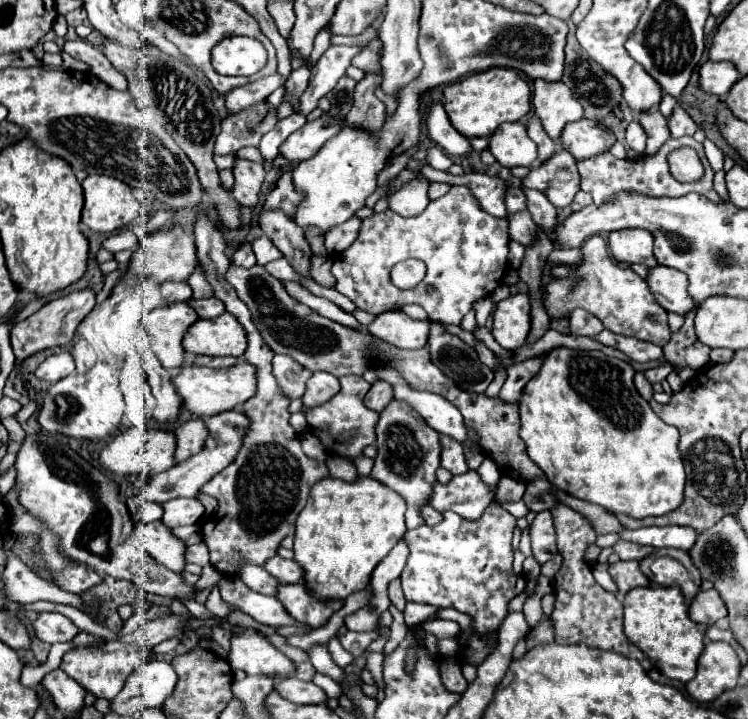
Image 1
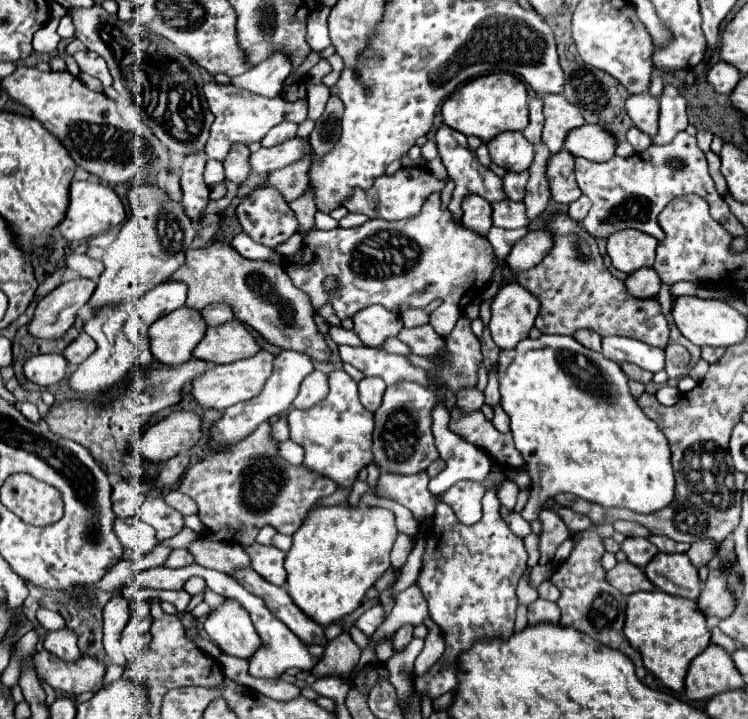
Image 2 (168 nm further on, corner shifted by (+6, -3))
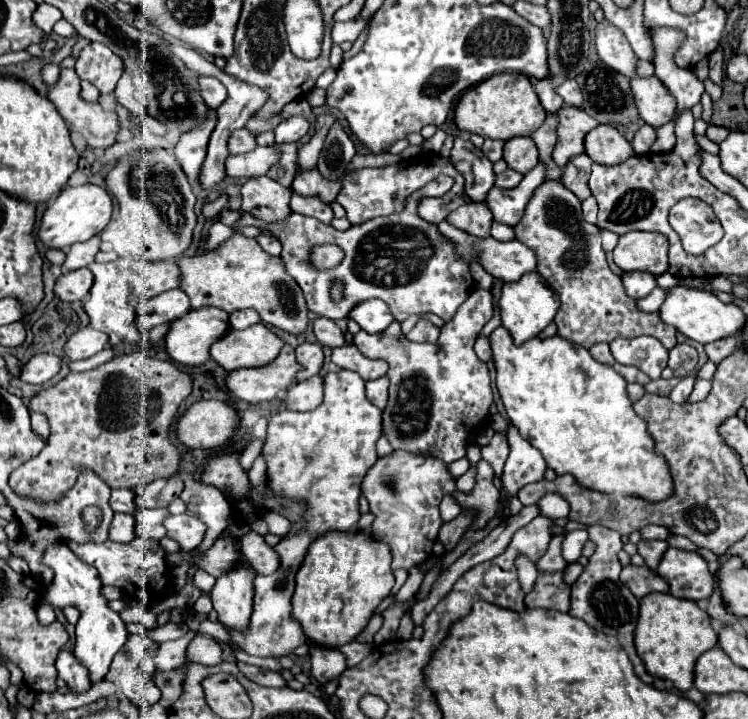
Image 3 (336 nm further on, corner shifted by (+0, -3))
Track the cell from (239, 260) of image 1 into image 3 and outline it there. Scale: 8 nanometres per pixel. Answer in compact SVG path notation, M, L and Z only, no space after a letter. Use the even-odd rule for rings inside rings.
M258 236L256 240L258 240L258 244L260 244L268 254L272 254L272 256L280 256L280 252L282 252L282 244L280 244L276 238L272 238L272 236Z

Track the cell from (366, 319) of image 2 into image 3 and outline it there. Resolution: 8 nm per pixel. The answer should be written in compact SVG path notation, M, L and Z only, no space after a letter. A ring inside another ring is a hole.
M374 298L374 300L362 300L358 306L350 310L350 318L360 324L362 330L368 334L378 334L386 330L386 326L394 320L390 310L386 308L386 302Z

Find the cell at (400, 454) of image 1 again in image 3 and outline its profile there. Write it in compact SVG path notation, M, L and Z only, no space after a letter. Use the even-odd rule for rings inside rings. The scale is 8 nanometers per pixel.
M476 288L458 308L456 316L442 328L438 344L416 344L406 340L398 322L392 322L380 334L368 334L360 330L354 336L354 344L362 354L366 354L368 358L380 358L388 362L386 376L390 378L390 400L388 406L384 408L382 424L384 424L384 434L388 436L394 450L408 450L422 456L434 456L444 460L446 464L466 456L466 446L472 436L472 430L476 432L478 428L482 428L482 424L488 420L488 410L492 406L488 368L474 354L474 342L478 338L478 332L492 318L492 312L494 312L492 294L488 290Z

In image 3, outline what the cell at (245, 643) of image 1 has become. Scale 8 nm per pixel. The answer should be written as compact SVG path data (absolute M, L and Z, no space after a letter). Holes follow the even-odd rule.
M238 564L234 572L226 572L214 584L210 592L214 610L220 616L220 624L234 630L244 630L252 614L256 570L250 564Z

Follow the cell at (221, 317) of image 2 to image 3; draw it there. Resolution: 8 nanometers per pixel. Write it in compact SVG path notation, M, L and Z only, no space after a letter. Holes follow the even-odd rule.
M240 310L240 312L232 312L230 314L230 326L236 328L236 330L248 328L248 326L258 324L258 322L260 322L260 316L254 310Z

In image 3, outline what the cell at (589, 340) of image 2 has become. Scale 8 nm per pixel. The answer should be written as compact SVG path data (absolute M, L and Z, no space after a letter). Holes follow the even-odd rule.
M594 344L594 346L590 348L590 354L592 354L592 358L598 360L600 364L608 364L608 366L614 364L614 358L612 358L612 354L610 354L608 344Z

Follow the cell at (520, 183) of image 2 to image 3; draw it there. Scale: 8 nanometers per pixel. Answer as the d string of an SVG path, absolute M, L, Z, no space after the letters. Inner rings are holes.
M508 168L506 172L502 172L502 174L496 176L496 186L498 188L514 188L514 186L520 184L522 178L524 178L522 174L518 174L518 172L514 172L514 170Z

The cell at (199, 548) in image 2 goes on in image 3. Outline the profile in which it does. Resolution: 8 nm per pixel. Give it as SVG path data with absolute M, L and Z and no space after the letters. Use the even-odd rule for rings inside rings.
M170 514L166 516L164 524L168 530L168 536L174 538L184 552L190 552L192 548L196 548L202 542L202 536L206 532L206 524L188 514L178 514L178 516Z

